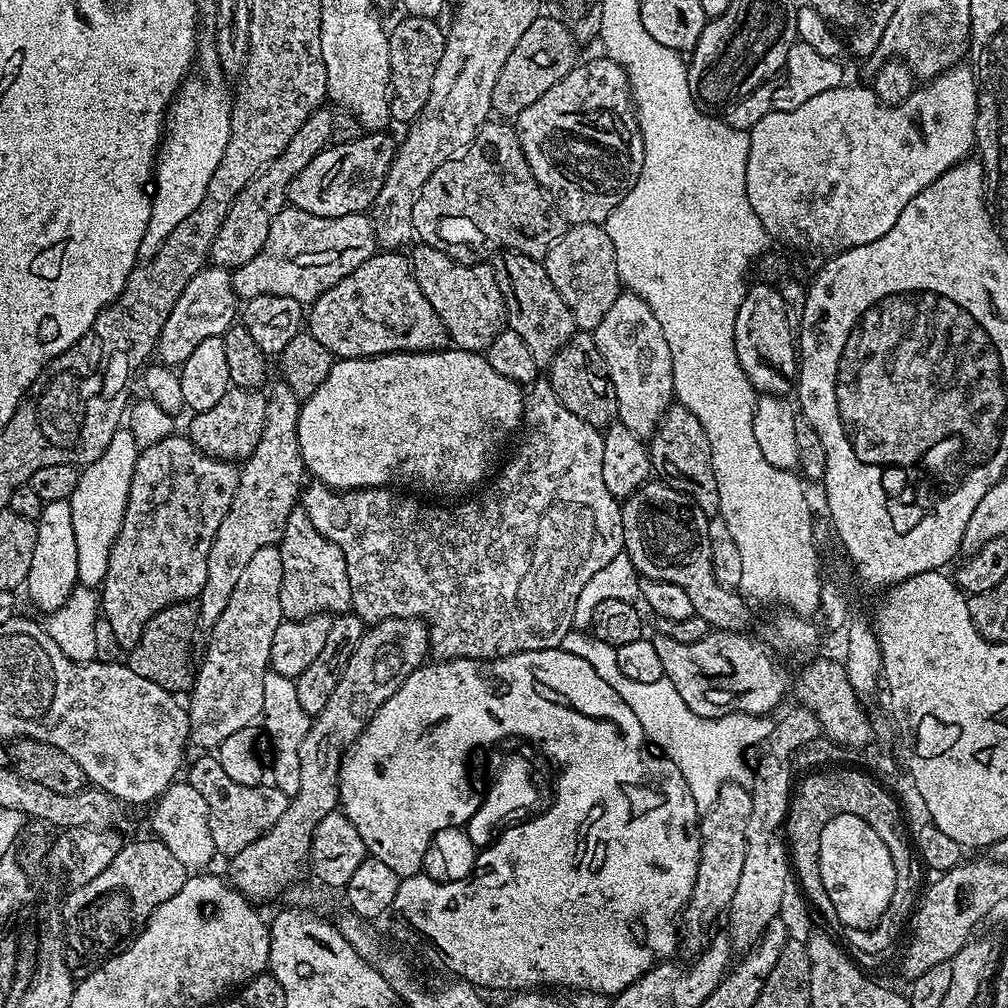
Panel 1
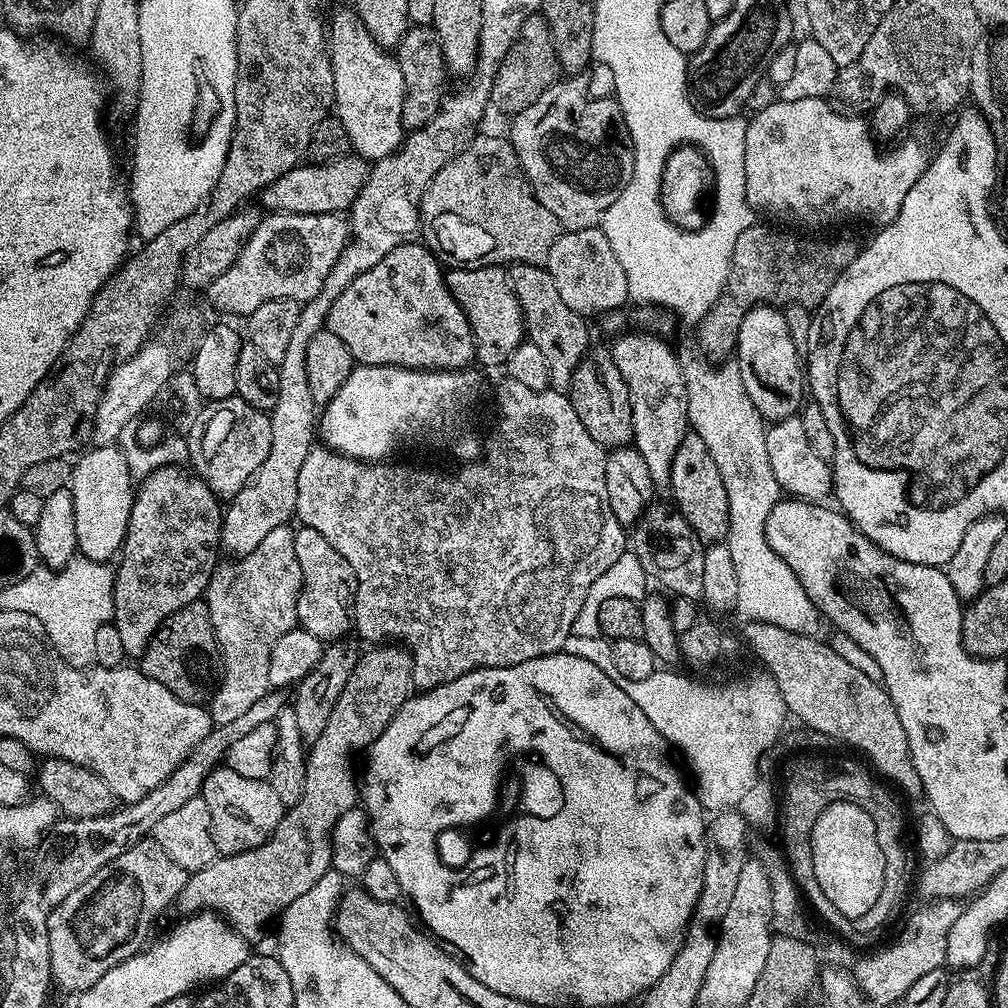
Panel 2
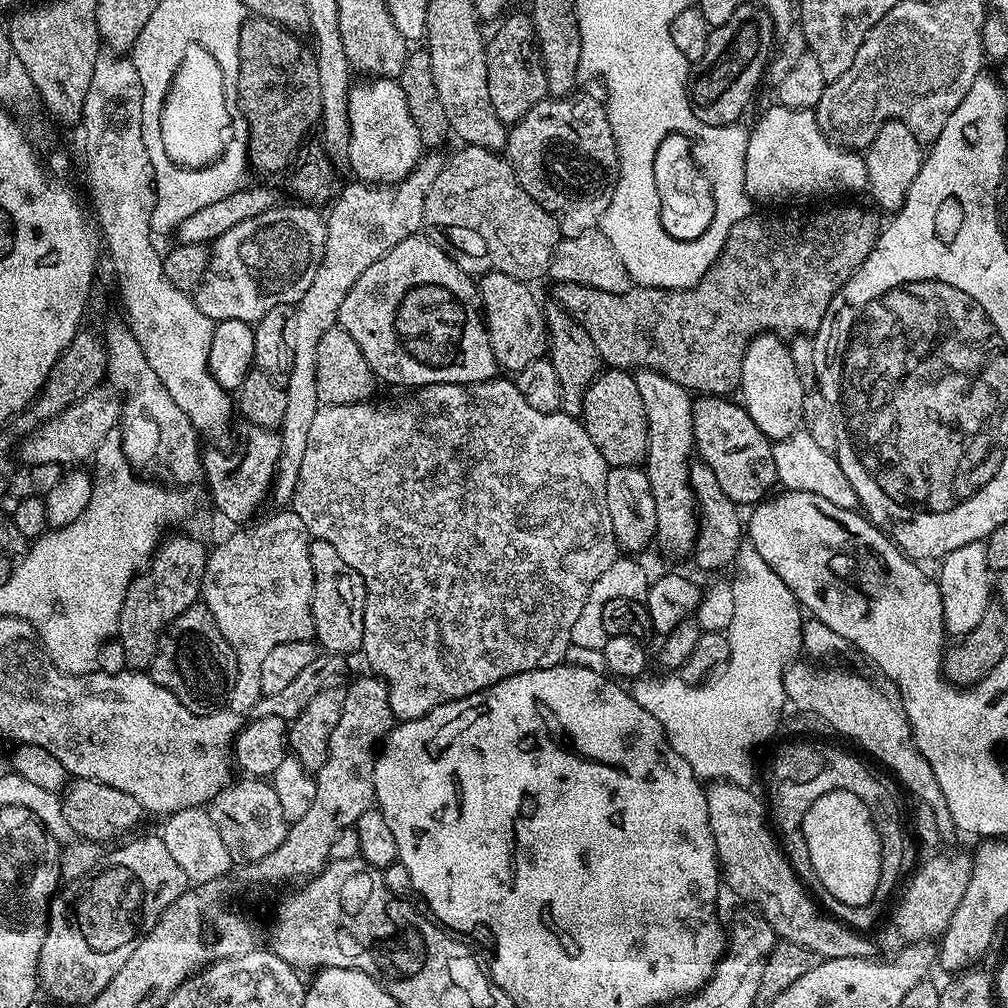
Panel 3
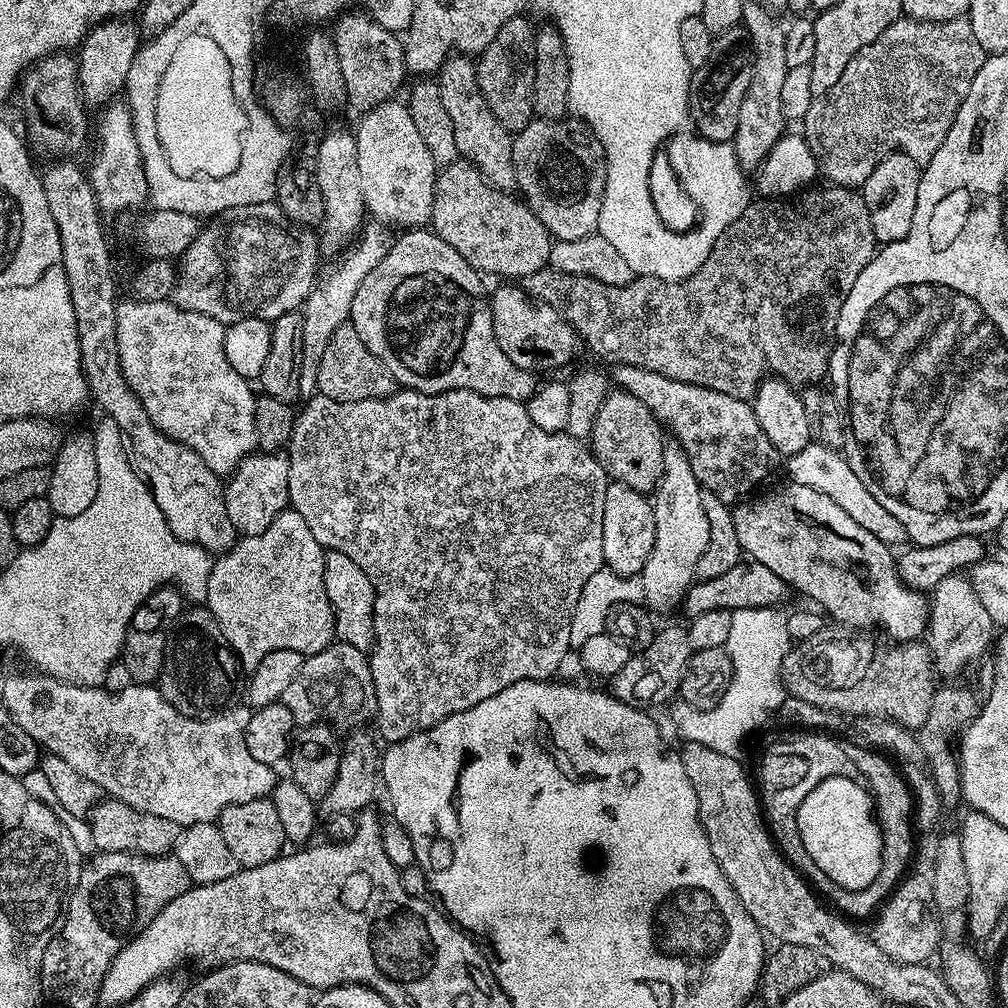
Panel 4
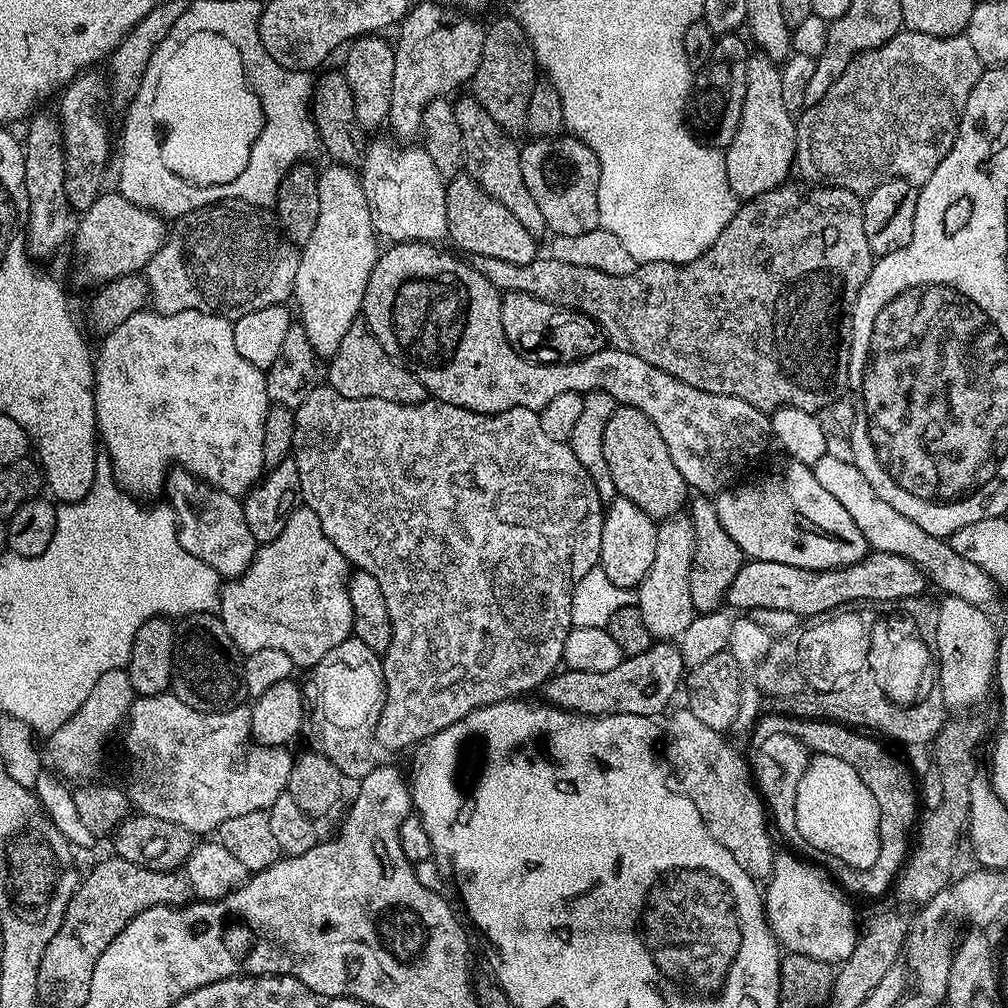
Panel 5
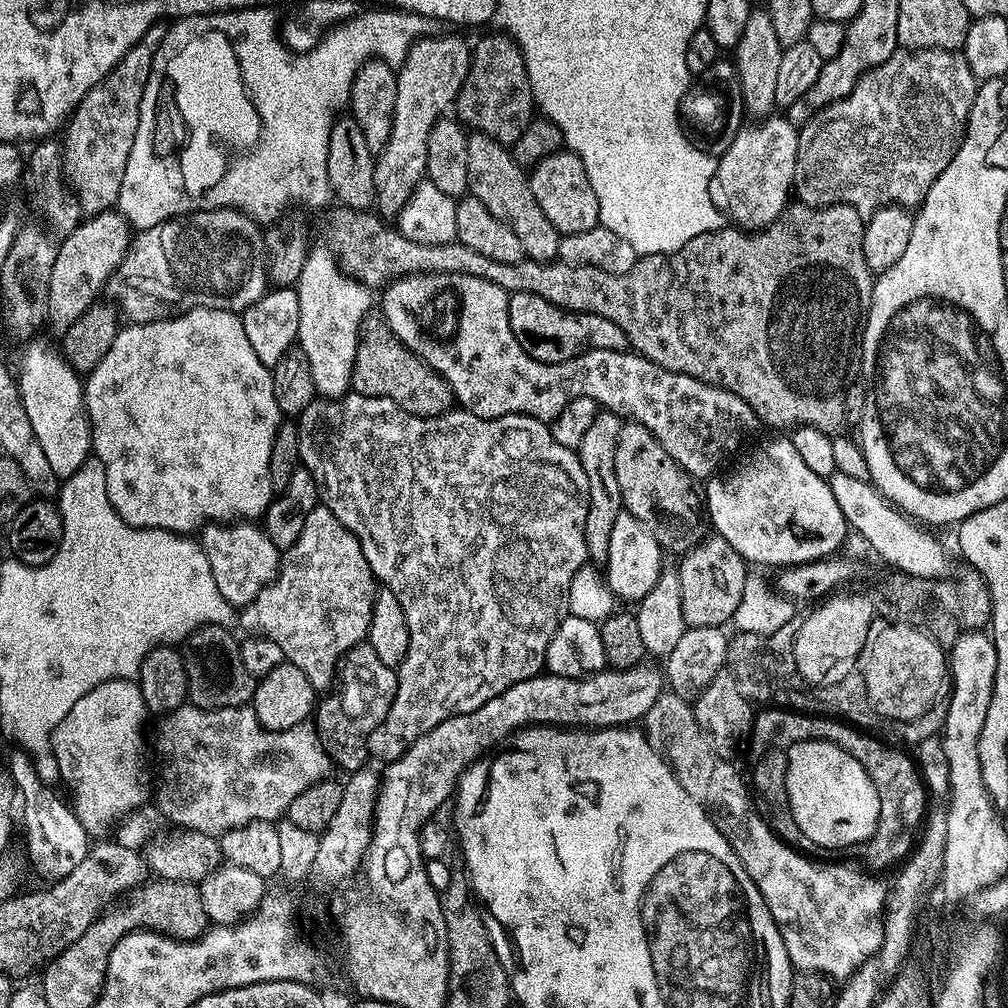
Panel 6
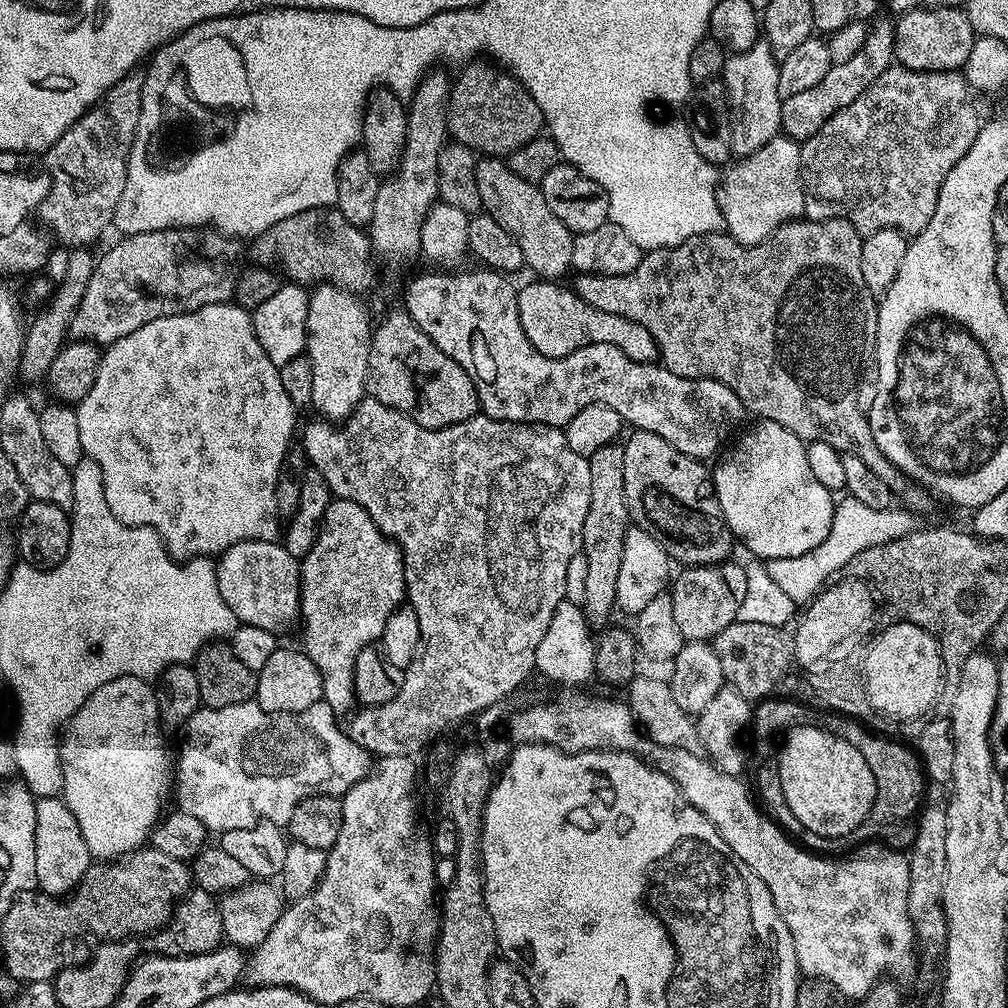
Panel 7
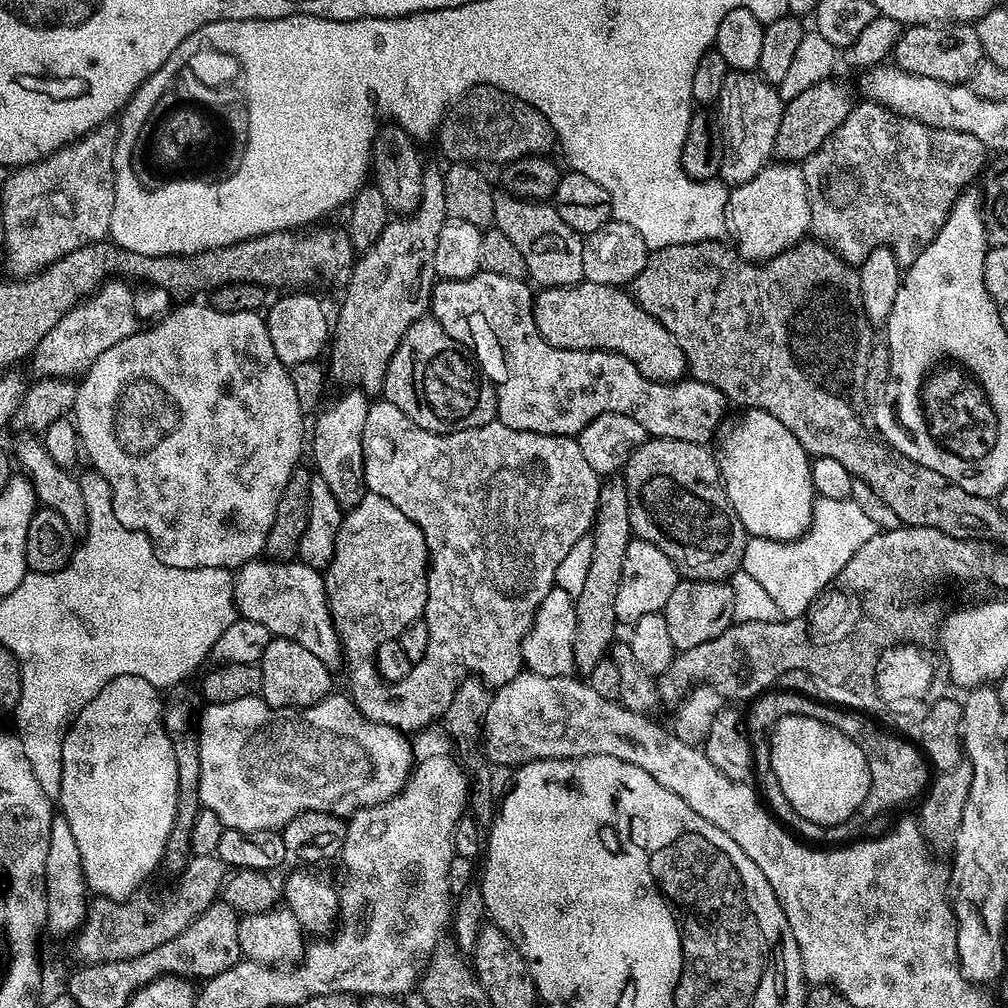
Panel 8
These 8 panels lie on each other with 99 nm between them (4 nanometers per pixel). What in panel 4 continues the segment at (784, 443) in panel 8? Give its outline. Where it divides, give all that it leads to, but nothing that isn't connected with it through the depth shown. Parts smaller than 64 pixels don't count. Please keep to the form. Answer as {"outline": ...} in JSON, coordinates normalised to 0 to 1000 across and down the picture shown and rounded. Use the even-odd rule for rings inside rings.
{"outline":[[[785,478],[779,480],[779,484],[771,488],[762,488],[759,492],[747,491],[726,504],[728,526],[732,526],[735,545],[745,555],[768,565],[768,569],[772,569],[783,584],[790,586],[791,583],[796,590],[803,591],[807,600],[813,601],[821,611],[823,609],[829,614],[830,620],[857,625],[862,622],[860,619],[870,619],[877,623],[885,637],[913,635],[921,625],[923,595],[918,588],[908,587],[895,577],[886,545],[867,534],[863,526],[851,522],[851,518],[847,518],[847,514],[843,514],[835,502],[819,494],[819,490],[812,490],[812,486],[804,486],[804,482]]]}

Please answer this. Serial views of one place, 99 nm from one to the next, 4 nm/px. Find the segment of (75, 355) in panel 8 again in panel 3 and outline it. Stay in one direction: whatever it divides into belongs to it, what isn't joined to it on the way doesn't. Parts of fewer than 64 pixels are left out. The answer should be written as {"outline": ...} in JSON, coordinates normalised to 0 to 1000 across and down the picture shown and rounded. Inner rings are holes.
{"outline":[[[275,204],[252,216],[236,220],[236,224],[224,228],[217,236],[209,239],[206,252],[206,267],[202,278],[194,285],[192,297],[194,306],[204,312],[211,319],[215,317],[259,317],[264,308],[272,308],[277,302],[293,304],[304,292],[312,272],[317,266],[319,252],[323,248],[323,218],[313,205],[292,204],[281,206]]]}

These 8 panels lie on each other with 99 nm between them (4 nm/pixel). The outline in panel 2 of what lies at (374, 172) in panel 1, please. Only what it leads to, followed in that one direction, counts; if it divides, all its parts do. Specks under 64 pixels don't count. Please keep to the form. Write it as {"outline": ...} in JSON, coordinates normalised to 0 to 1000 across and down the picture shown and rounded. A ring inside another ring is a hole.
{"outline":[[[342,153],[333,158],[326,158],[320,163],[302,161],[280,173],[280,177],[264,184],[256,192],[256,199],[258,198],[259,202],[257,205],[266,212],[271,210],[313,214],[324,210],[337,212],[348,207],[351,196],[355,196],[359,185],[365,179],[366,170],[366,160],[352,153]]]}

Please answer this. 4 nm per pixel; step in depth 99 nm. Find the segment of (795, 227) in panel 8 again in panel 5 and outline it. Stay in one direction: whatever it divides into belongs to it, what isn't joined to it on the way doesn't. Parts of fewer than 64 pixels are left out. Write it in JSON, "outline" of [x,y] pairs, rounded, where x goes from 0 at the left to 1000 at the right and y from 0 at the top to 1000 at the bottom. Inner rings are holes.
{"outline":[[[757,54],[743,55],[740,65],[740,97],[736,101],[736,117],[732,121],[732,129],[722,147],[717,148],[720,161],[720,177],[724,181],[724,188],[735,199],[746,198],[750,194],[760,192],[773,187],[783,178],[782,170],[787,170],[790,157],[790,119],[780,105],[776,105],[776,73],[775,64]]]}

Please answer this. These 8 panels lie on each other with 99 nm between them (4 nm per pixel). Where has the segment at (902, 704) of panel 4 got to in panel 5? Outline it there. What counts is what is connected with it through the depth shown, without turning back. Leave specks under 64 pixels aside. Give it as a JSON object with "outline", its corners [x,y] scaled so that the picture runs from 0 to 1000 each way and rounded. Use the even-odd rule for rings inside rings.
{"outline":[[[855,673],[855,675],[853,675],[853,677],[849,677],[847,681],[843,679],[841,683],[837,683],[837,687],[833,687],[831,690],[823,690],[823,692],[817,692],[817,694],[815,694],[815,713],[824,713],[826,708],[833,708],[833,716],[844,721],[856,722],[859,724],[869,724],[865,722],[871,722],[875,727],[888,732],[891,736],[895,736],[903,740],[913,740],[915,738],[919,740],[925,737],[930,728],[934,726],[934,722],[938,719],[942,706],[938,696],[937,689],[931,681],[927,684],[926,688],[921,688],[919,693],[913,694],[911,697],[898,700],[887,698],[876,685],[874,685],[871,677],[865,679],[863,675],[857,675],[857,673]]]}

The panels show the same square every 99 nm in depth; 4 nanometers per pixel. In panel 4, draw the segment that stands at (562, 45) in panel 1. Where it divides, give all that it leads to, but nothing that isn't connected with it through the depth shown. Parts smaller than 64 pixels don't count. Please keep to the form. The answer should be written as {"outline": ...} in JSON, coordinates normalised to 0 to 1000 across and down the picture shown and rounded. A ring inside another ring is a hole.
{"outline":[[[517,14],[506,18],[506,22],[502,22],[502,26],[498,26],[498,30],[494,30],[490,42],[486,42],[486,46],[482,46],[482,50],[476,53],[471,61],[474,85],[486,105],[486,109],[490,109],[490,117],[494,117],[494,121],[498,121],[498,125],[502,125],[502,129],[509,133],[517,131],[530,117],[528,110],[528,98],[530,97],[530,62],[528,55],[532,41],[532,28],[522,17],[523,15]]]}

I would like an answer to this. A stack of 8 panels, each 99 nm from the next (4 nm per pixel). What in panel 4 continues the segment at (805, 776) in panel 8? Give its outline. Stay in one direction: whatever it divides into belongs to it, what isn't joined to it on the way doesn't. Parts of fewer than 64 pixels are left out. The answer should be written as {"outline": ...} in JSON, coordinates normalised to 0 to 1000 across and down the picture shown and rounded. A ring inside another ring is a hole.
{"outline":[[[825,770],[812,776],[792,800],[791,819],[808,859],[812,859],[819,871],[848,885],[865,880],[875,859],[877,826],[867,805],[866,791],[852,773]]]}

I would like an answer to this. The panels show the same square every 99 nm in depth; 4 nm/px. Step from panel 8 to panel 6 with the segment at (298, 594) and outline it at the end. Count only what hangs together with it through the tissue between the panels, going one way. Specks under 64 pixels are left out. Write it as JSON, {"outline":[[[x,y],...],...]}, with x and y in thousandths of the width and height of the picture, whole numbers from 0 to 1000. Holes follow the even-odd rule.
{"outline":[[[236,518],[203,519],[197,529],[196,539],[206,551],[208,565],[212,565],[212,577],[216,580],[220,593],[232,601],[247,599],[278,565],[279,545],[268,538],[266,542],[272,547],[270,552],[264,552],[264,540],[236,538]]]}

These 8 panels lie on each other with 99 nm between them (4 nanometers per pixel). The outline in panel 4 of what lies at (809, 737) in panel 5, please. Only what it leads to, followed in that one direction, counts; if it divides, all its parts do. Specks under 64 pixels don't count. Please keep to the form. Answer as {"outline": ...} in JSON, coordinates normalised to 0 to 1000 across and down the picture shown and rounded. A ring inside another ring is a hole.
{"outline":[[[844,737],[840,739],[841,748],[846,754],[850,767],[856,770],[857,766],[858,771],[856,770],[856,773],[867,789],[867,800],[871,809],[871,816],[874,825],[877,826],[875,859],[871,863],[871,871],[867,871],[865,877],[881,877],[881,885],[884,887],[888,885],[889,878],[898,872],[899,866],[902,864],[902,862],[900,863],[901,856],[905,853],[907,786],[903,778],[897,775],[896,768],[888,762],[890,759],[876,745],[866,744],[861,740],[856,741],[852,742],[851,739]]]}

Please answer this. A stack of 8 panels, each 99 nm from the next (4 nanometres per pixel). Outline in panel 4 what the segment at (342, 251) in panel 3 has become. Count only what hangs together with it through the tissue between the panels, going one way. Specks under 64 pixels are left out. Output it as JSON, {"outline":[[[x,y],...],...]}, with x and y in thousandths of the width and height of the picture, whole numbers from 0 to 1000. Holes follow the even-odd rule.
{"outline":[[[376,220],[362,221],[355,231],[355,237],[340,251],[342,254],[334,262],[327,263],[325,267],[322,265],[316,271],[313,281],[310,283],[310,290],[300,303],[302,314],[298,360],[299,394],[306,395],[313,389],[315,359],[319,359],[319,351],[323,348],[323,342],[327,340],[327,334],[331,332],[331,327],[335,327],[335,323],[346,320],[351,292],[355,292],[355,284],[359,284],[359,276],[363,276],[363,272],[367,272],[367,268],[371,268],[371,264],[375,264],[379,256],[383,256],[390,237],[391,230],[386,223]]]}

